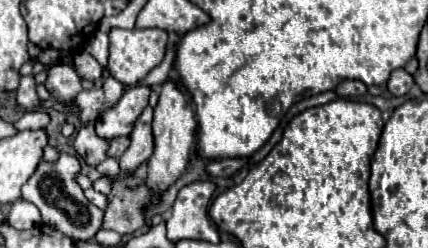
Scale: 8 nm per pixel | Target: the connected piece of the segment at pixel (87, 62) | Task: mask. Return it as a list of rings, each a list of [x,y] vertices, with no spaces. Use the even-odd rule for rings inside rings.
[[[80,52],[74,56],[74,64],[76,64],[76,72],[80,78],[86,78],[86,80],[96,80],[100,78],[102,74],[102,66],[96,62],[96,58],[88,52]]]

